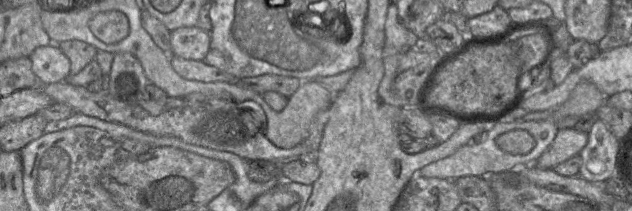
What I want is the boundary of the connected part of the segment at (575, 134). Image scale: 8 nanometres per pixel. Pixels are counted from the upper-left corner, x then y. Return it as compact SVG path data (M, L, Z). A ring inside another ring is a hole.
M574 128L559 129L555 139L534 162L540 169L553 169L573 156L579 155L588 142L588 133Z

